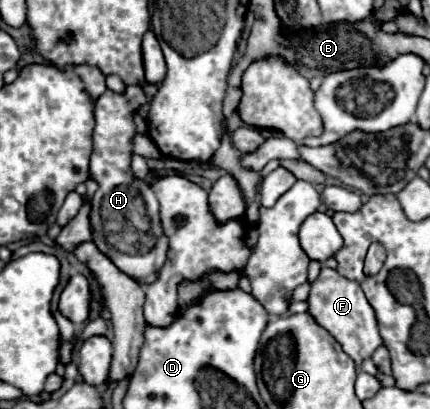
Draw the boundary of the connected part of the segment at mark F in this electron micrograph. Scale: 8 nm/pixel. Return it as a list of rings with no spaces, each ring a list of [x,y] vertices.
[[[327,266],[321,268],[319,278],[311,284],[311,294],[307,298],[309,302],[309,314],[325,328],[329,330],[335,340],[343,346],[343,350],[355,360],[359,366],[365,358],[371,358],[371,354],[383,344],[383,338],[379,338],[377,318],[373,306],[367,302],[361,286],[353,280],[343,278],[337,270],[331,270]]]

